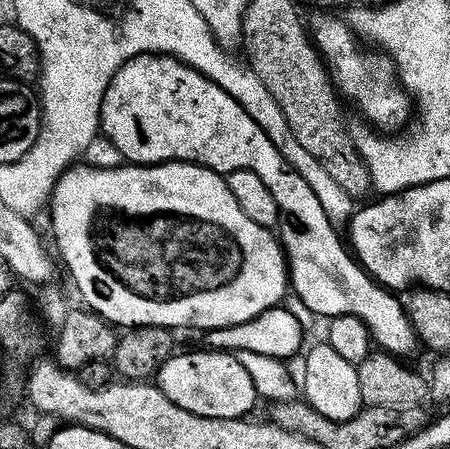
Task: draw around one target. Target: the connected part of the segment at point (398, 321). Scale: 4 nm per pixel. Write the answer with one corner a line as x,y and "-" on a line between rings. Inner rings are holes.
147,52
141,56
135,56
127,60
112,75
110,86
106,86
106,94
102,98
102,106
100,107
100,132
107,136
110,142
114,142
114,146
118,146
118,150
124,155
125,161
130,164
166,164
169,160
187,160
201,164
202,167
209,168
221,174
227,174
234,170
254,170
254,174
258,174
258,178
262,178
262,182
266,182
266,187
270,189
270,194
274,194
274,202
278,202
278,210
280,211
281,218
278,225
278,239
280,241
280,247
284,249
284,259
288,262
290,288
293,293
296,291
297,298
316,316
324,316
323,318
357,316
367,326
369,337
374,341
375,347
387,352
390,356
408,358
404,356
410,355
415,348
418,348
418,337
415,330
412,329
412,323
408,321
408,313
404,311
401,297
393,294
383,285
377,284
361,268
360,261
350,251
349,245
342,239
341,233
340,236
336,233
336,228
332,225
331,218
328,217
329,209
322,202
318,202
318,194
314,194
314,190
310,190
310,185
306,183
306,178
298,175
284,161
284,155
276,149
274,142
270,142
270,138
264,133
262,126
258,126
258,122
254,122
254,118
250,118
250,114
246,114
246,110
242,110
242,106
238,102
234,102
234,98
230,98
230,94
226,94
226,90
222,90
222,86
218,86
210,78
206,78
201,72
190,67
189,64
183,64
181,60
176,59
174,56
165,56
159,52

